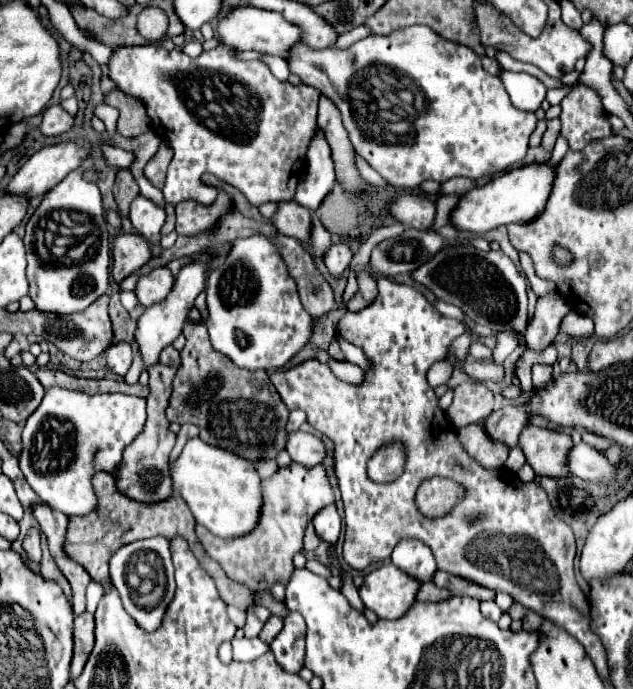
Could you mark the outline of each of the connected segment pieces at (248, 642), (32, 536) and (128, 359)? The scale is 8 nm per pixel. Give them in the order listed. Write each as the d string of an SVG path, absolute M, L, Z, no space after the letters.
M234 638L232 640L232 650L234 656L262 656L268 652L268 644L262 642L260 638Z
M30 528L26 538L24 538L24 550L28 554L28 558L40 562L40 530L38 528Z
M128 342L110 344L104 350L104 358L110 370L114 370L118 376L124 376L132 364L132 346Z

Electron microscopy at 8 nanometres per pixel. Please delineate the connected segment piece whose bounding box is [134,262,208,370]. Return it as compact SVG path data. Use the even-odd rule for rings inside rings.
M190 262L190 264L186 264L178 272L178 276L176 276L176 282L174 282L174 288L172 288L170 296L164 302L154 304L152 308L148 308L140 316L134 338L136 338L136 346L138 346L138 352L140 352L144 370L148 370L150 366L154 366L160 360L160 352L180 336L182 324L184 324L190 308L194 306L194 298L204 290L204 272L206 272L206 268L208 266L202 264L202 262Z

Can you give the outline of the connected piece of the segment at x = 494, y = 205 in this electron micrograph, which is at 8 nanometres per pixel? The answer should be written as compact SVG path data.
M528 164L522 168L514 168L502 176L496 176L484 186L478 186L464 196L460 196L456 208L450 212L450 224L456 230L486 234L498 226L508 226L514 222L530 222L534 220L546 204L554 182L554 168L548 164Z

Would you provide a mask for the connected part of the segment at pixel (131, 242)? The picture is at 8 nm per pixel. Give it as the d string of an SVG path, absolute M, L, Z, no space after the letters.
M120 234L116 238L114 250L112 250L112 276L114 276L114 280L120 284L126 276L140 270L148 262L150 256L152 254L140 236Z

